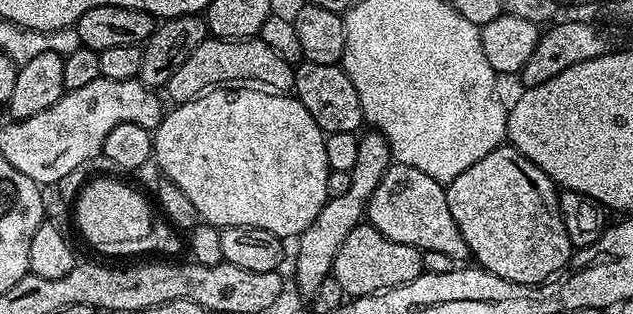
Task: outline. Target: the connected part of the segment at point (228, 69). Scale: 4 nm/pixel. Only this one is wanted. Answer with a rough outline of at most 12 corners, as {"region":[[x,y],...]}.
{"region":[[208,38],[164,89],[177,106],[235,82],[289,93],[295,65],[264,42]]}

